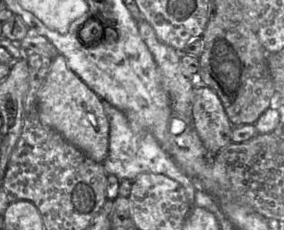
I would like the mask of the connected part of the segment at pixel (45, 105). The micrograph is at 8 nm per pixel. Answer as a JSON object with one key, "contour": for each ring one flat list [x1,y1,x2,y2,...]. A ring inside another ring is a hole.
{"contour":[[59,54,38,93,38,113,43,124,60,133,69,143,104,162,110,151,110,123,102,99,67,65]]}

